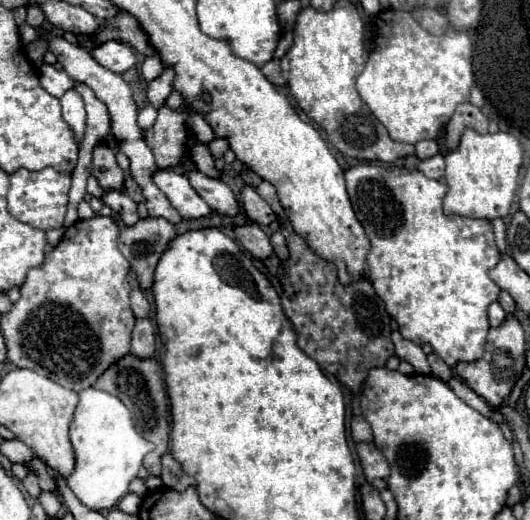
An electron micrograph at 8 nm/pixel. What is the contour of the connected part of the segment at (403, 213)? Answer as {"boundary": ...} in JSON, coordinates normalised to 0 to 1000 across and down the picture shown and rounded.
{"boundary":[[[672,317],[649,337],[672,417],[698,460],[691,498],[694,533],[709,556],[709,567],[725,575],[732,606],[751,617],[758,648],[789,663],[808,660],[849,706],[860,706],[868,694],[894,698],[906,690],[925,633],[921,590],[940,579],[943,567],[943,552],[921,529],[921,521],[943,506],[928,425],[842,417],[834,410],[834,383],[845,360],[830,348],[808,344],[792,329],[770,329],[766,321],[736,321],[732,329],[721,317]]]}

